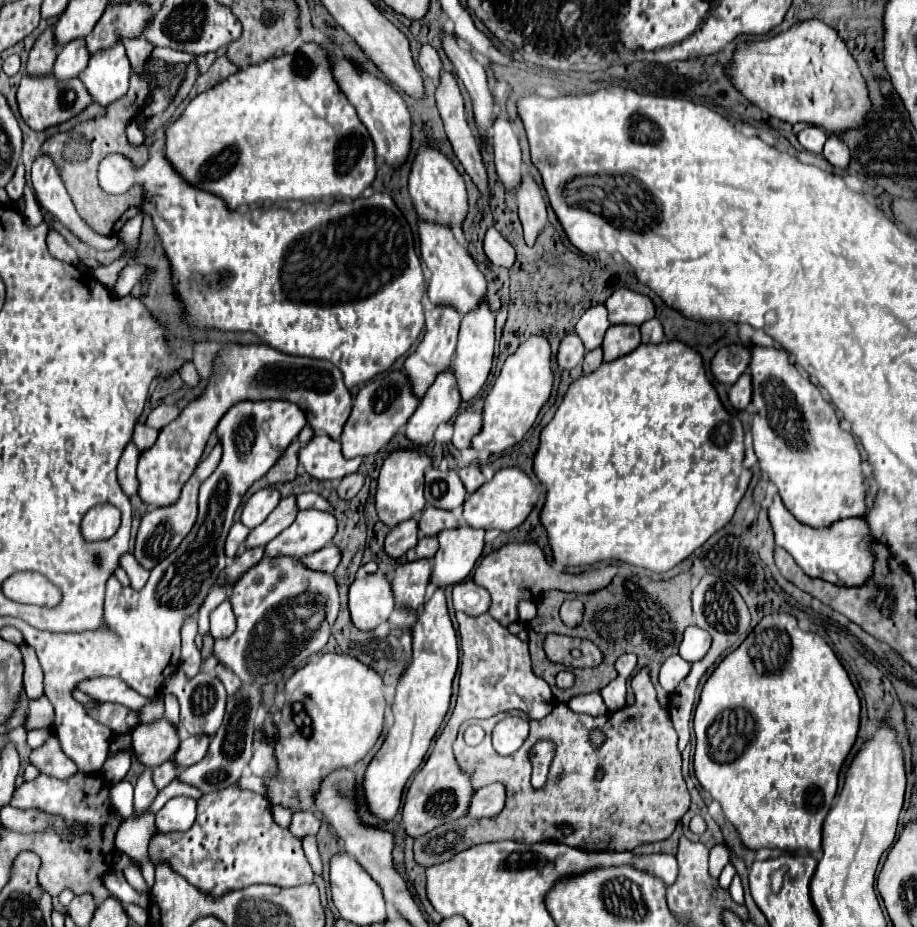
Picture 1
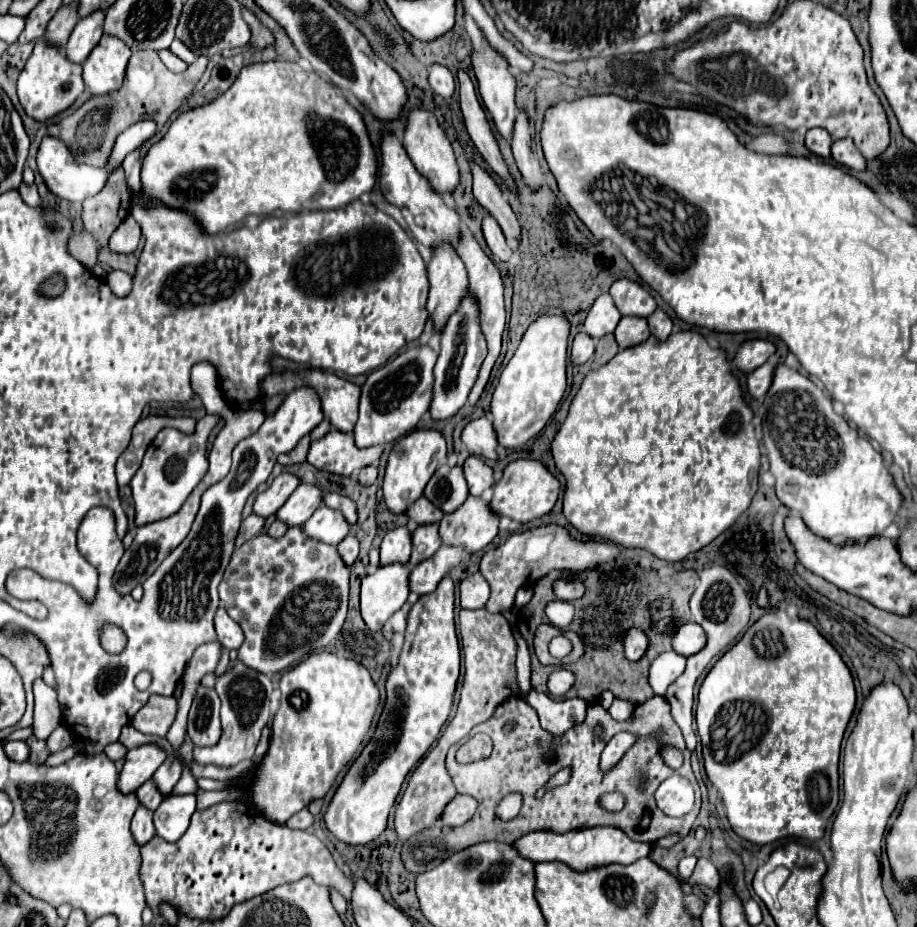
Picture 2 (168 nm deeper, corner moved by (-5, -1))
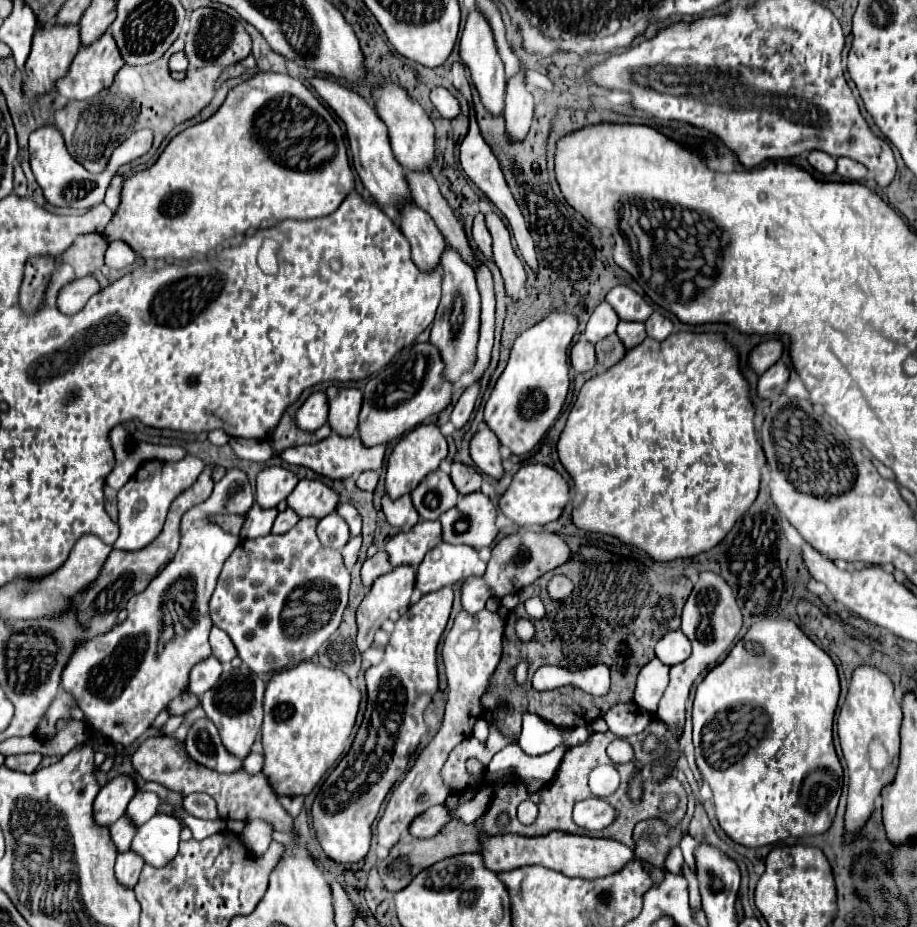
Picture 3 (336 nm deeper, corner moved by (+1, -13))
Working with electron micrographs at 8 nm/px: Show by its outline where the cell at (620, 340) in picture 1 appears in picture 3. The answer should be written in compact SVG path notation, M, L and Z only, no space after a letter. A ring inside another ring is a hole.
M620 321L616 333L618 333L618 337L620 337L620 341L622 341L622 345L626 349L632 349L632 347L640 345L646 339L644 323L626 323L626 321Z

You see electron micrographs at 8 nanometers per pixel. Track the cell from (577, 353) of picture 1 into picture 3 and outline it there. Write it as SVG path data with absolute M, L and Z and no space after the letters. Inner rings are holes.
M580 339L578 343L574 343L574 347L570 351L570 363L572 363L576 373L590 371L596 365L594 345L590 345L586 339Z

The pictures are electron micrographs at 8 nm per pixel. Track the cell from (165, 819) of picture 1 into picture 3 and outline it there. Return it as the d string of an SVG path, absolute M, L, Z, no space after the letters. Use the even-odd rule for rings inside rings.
M158 813L142 825L132 841L132 849L144 857L146 863L162 867L178 853L182 823L174 815Z

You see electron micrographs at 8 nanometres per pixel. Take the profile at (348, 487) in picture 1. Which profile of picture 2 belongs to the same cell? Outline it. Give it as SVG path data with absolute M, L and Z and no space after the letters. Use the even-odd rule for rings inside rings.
M368 465L368 467L360 469L360 473L358 473L358 481L362 485L372 485L376 481L376 477L378 477L378 467L374 467L374 465Z

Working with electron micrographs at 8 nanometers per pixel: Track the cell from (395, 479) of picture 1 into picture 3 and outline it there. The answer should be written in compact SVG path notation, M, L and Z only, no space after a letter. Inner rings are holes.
M418 425L416 429L412 429L410 433L406 433L392 449L390 457L388 457L388 465L386 465L386 495L390 499L400 499L402 495L412 493L420 481L438 469L440 461L446 457L448 453L448 445L444 435L440 433L440 429L436 425Z

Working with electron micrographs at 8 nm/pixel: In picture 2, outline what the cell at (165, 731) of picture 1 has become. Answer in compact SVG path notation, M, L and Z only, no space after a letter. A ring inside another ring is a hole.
M142 745L126 753L124 767L118 775L118 787L122 793L134 793L154 771L164 763L166 753L156 745Z

